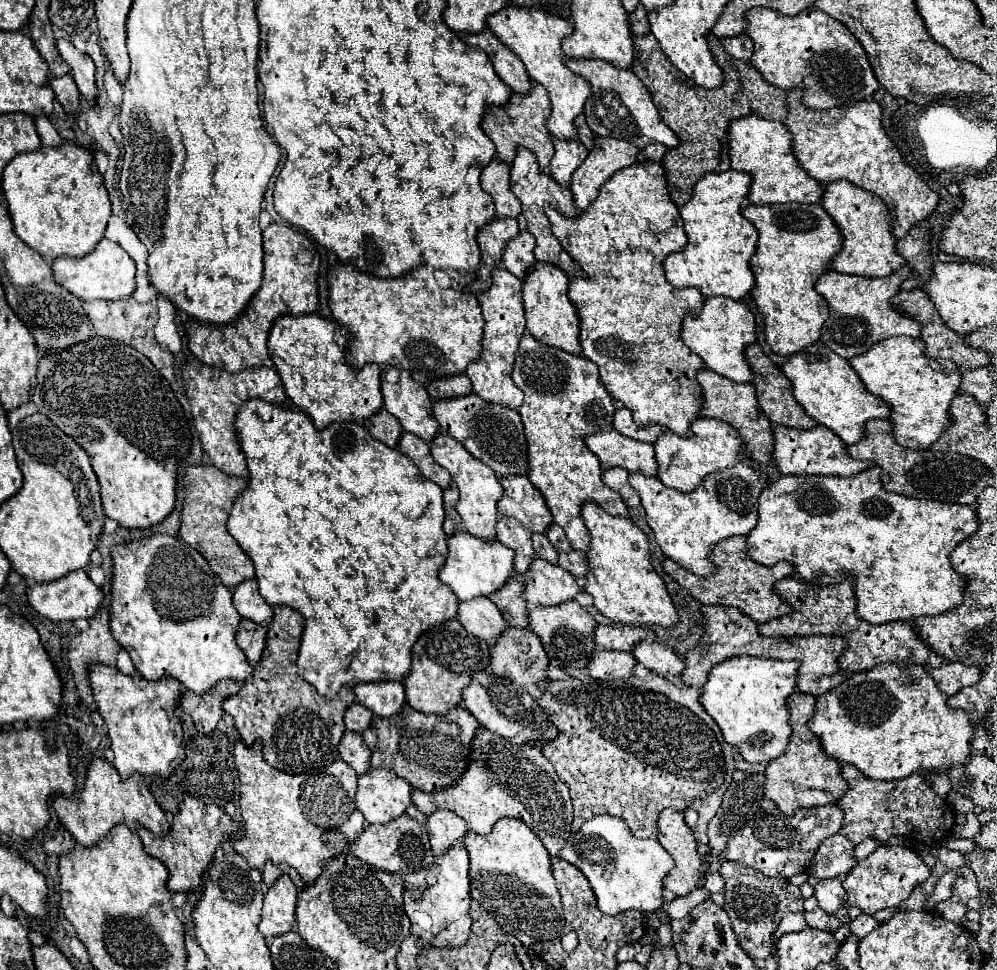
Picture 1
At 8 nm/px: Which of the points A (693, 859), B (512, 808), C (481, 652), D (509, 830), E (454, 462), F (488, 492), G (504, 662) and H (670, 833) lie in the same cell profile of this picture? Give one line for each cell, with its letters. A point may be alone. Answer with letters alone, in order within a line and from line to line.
A H
B
C
D
E F
G

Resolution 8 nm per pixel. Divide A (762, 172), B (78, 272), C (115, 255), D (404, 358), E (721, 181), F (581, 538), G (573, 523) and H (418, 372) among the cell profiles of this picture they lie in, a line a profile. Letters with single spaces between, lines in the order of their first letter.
A
B C
D H
E
F G

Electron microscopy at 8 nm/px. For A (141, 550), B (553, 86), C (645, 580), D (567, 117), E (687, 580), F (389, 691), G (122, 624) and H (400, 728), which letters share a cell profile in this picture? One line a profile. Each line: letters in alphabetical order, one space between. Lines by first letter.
A G
B D
C
E
F
H

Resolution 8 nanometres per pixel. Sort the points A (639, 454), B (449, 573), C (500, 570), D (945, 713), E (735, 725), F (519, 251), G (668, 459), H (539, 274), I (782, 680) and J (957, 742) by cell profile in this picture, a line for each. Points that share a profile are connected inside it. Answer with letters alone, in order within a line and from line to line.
A
B C
D J
E I
F
G
H

